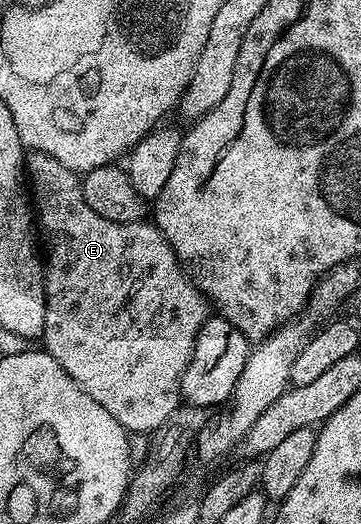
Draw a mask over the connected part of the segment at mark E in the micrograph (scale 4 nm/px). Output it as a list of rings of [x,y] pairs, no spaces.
[[[29,153],[26,158],[26,182],[30,187],[30,198],[34,203],[34,218],[38,223],[39,233],[42,235],[42,242],[48,245],[46,250],[46,265],[44,267],[44,295],[46,296],[46,320],[44,321],[44,332],[42,335],[43,349],[47,350],[62,368],[80,385],[90,396],[90,400],[98,400],[114,420],[125,430],[136,436],[151,435],[162,424],[166,424],[170,412],[179,410],[182,405],[180,397],[180,377],[186,372],[186,364],[190,364],[190,356],[194,352],[194,344],[202,324],[210,316],[210,303],[203,292],[196,287],[187,274],[180,269],[180,262],[176,254],[170,248],[170,244],[164,238],[164,234],[155,224],[148,220],[139,222],[115,222],[106,220],[90,208],[84,199],[84,187],[77,171],[66,168],[54,160],[49,154]]]

